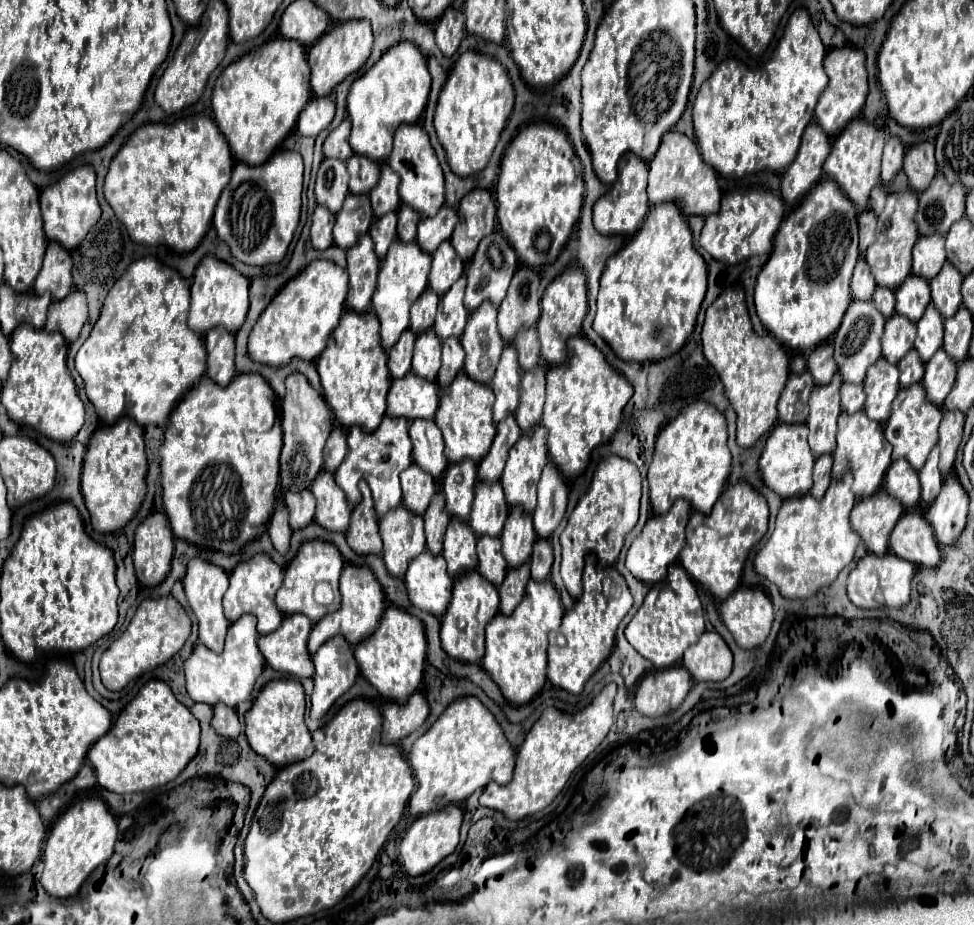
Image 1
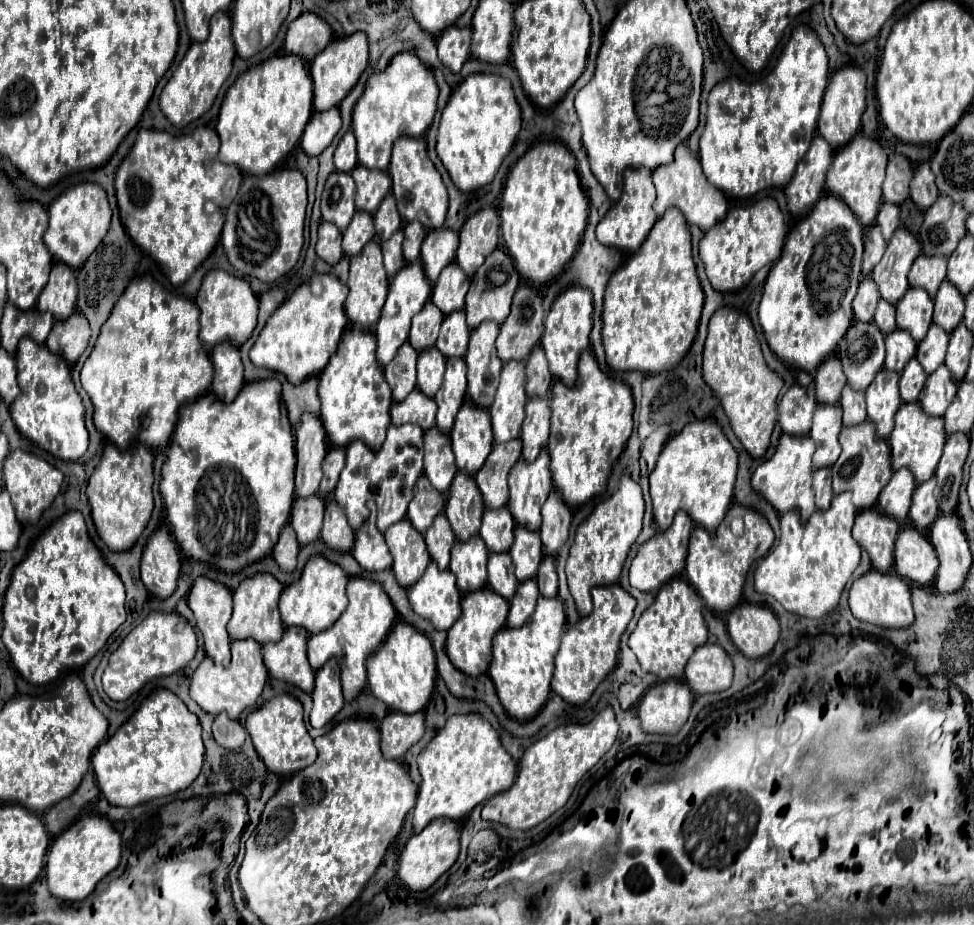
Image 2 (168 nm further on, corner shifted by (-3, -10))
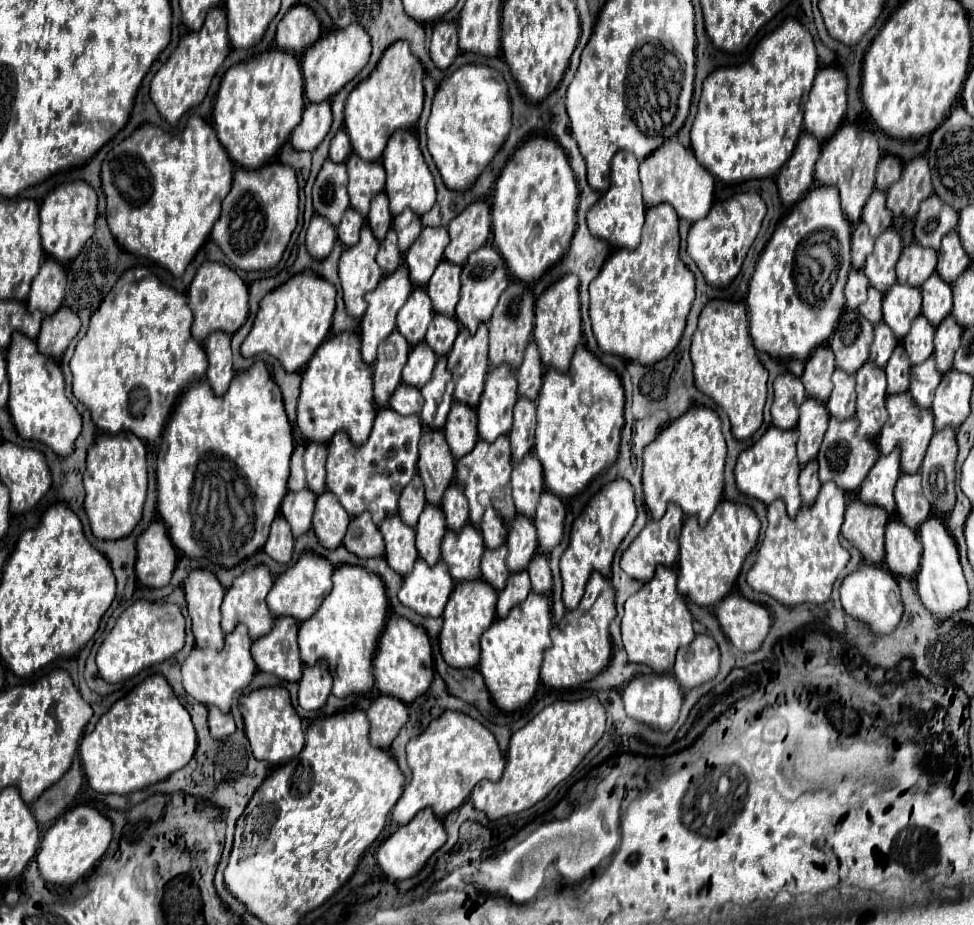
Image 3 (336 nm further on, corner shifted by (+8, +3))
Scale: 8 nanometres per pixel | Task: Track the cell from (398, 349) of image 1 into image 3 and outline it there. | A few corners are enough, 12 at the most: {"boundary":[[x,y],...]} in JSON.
{"boundary":[[394,330],[374,364],[374,402],[388,408],[410,344]]}

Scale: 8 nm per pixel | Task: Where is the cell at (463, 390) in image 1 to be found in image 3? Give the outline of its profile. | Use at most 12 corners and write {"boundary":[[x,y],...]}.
{"boundary":[[454,402],[444,436],[456,460],[478,442],[476,410]]}

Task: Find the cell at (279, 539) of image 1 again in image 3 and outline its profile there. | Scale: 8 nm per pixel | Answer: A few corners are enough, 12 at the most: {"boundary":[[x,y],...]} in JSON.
{"boundary":[[284,516],[272,522],[264,552],[280,564],[292,558],[294,536]]}

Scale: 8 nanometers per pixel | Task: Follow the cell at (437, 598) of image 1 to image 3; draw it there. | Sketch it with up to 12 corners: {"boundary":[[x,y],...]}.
{"boundary":[[418,558],[398,598],[416,614],[438,618],[454,580],[442,560]]}

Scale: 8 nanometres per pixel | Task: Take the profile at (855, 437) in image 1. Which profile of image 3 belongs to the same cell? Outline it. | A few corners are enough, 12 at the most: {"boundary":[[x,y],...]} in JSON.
{"boundary":[[830,418],[820,482],[856,492],[880,452],[858,422]]}

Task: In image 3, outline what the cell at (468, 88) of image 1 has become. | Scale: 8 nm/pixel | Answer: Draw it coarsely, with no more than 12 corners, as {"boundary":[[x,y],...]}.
{"boundary":[[464,64],[436,90],[428,150],[468,190],[512,128],[504,78]]}

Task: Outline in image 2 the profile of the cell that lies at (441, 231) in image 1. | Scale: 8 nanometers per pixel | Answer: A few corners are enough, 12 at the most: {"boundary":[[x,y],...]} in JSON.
{"boundary":[[441,227],[427,233],[421,263],[431,283],[455,259],[459,235]]}

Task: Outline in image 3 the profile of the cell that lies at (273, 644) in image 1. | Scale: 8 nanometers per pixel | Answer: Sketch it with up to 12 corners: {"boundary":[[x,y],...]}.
{"boundary":[[276,618],[252,644],[258,670],[300,682],[298,622]]}

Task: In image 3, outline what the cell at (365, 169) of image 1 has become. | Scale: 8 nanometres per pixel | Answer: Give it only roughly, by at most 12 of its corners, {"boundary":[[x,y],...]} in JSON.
{"boundary":[[350,154],[350,206],[364,218],[370,200],[384,190],[382,162]]}

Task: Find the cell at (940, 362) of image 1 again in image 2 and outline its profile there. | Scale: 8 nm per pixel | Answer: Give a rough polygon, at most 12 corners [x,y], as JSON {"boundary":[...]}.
{"boundary":[[941,365],[919,395],[927,415],[943,417],[957,393],[951,371]]}

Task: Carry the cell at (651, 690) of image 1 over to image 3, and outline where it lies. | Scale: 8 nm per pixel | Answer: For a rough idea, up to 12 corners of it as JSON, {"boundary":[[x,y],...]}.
{"boundary":[[670,674],[624,686],[626,714],[658,732],[678,720],[682,690]]}

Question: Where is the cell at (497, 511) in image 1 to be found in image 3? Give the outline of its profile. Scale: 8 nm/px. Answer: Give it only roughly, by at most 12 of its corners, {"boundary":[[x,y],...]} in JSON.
{"boundary":[[488,506],[482,518],[486,548],[502,546],[506,522]]}

